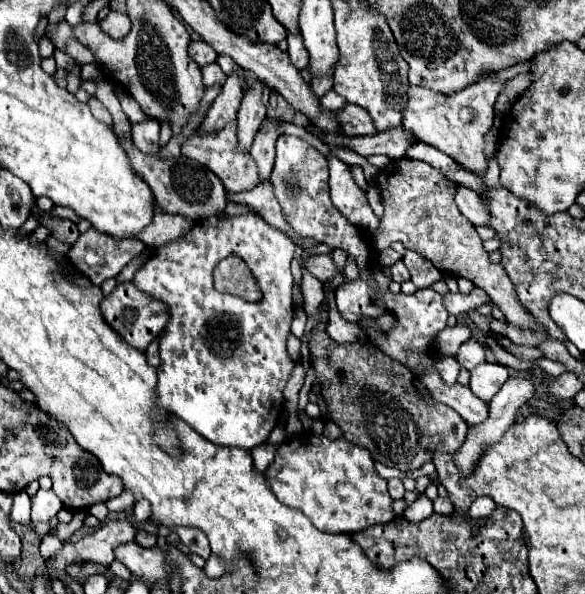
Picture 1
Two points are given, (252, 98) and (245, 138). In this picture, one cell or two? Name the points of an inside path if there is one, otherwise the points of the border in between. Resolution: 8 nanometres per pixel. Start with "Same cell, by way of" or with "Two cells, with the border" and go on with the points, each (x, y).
Same cell, by way of (246, 135)

